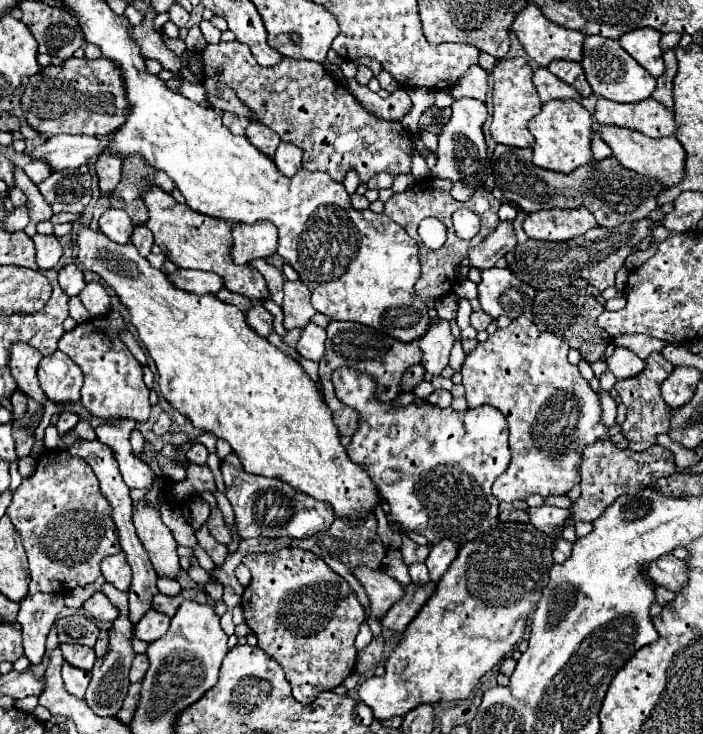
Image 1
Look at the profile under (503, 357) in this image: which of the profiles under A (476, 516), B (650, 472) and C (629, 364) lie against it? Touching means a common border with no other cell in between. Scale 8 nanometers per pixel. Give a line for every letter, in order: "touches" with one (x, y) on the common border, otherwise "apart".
A: touches (508, 443)
B: touches (580, 458)
C: apart

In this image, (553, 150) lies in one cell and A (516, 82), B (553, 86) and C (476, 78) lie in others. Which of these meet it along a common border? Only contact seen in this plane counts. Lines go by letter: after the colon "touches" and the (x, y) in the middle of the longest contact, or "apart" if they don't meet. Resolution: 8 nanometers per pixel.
A: touches (529, 129)
B: touches (562, 99)
C: apart

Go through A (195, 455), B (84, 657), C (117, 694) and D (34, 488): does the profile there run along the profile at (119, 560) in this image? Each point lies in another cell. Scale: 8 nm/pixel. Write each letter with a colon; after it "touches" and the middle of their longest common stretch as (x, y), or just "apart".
A: apart
B: apart
C: touches (115, 587)
D: touches (104, 558)

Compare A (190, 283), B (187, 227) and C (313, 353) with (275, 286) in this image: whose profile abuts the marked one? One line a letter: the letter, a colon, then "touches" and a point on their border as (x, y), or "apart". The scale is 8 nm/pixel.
A: apart
B: touches (263, 278)
C: apart

